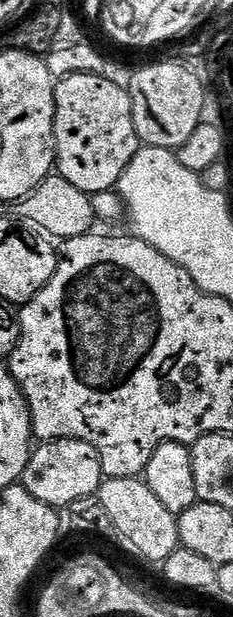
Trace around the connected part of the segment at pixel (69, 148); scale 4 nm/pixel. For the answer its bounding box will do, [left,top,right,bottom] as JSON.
[54,74,140,194]

